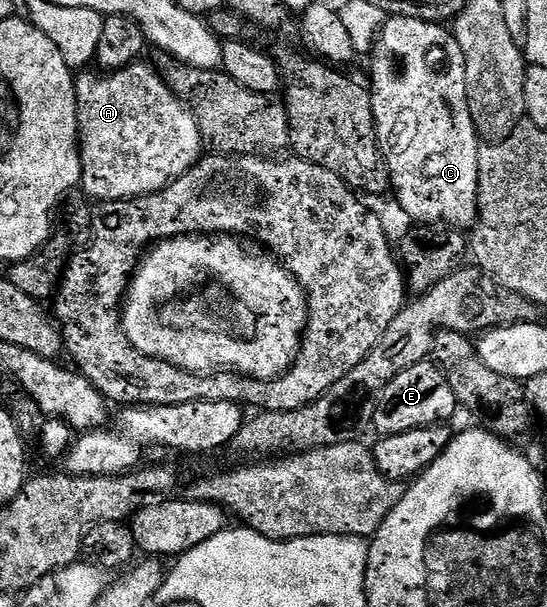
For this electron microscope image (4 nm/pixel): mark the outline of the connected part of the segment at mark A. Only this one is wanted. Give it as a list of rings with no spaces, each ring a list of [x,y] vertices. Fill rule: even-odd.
[[[143,62],[130,63],[118,71],[99,73],[103,75],[83,73],[75,80],[79,156],[83,170],[81,191],[88,200],[122,203],[139,199],[142,195],[151,195],[169,186],[174,179],[181,178],[204,154],[205,144],[191,108],[173,94],[163,76],[150,62]]]

